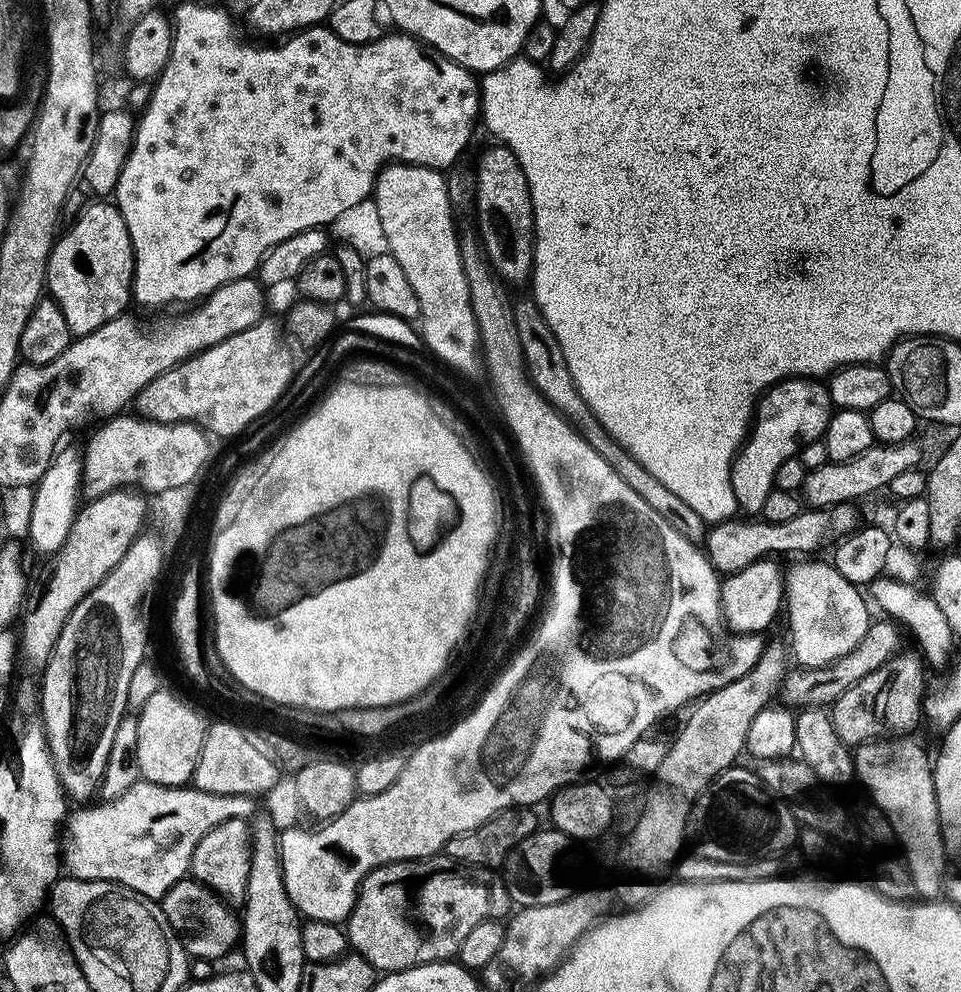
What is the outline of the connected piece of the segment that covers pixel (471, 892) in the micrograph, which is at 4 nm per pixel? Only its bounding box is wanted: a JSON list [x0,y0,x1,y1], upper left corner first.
[346,854,513,974]

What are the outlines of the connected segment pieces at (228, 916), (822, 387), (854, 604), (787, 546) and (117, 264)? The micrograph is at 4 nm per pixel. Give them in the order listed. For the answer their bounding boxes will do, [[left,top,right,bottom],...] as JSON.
[[162,878,242,960],[732,378,834,518],[784,562,874,669],[706,504,858,574],[47,202,136,337]]

